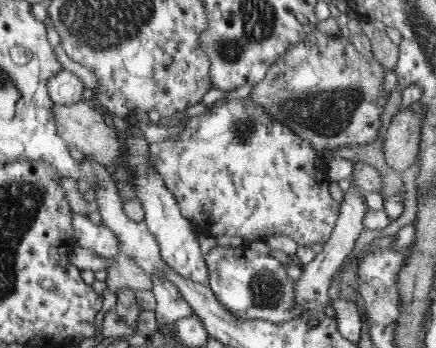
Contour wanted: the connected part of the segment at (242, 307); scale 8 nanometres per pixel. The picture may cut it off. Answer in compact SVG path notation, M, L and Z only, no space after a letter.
M245 244L238 247L217 245L204 259L208 267L207 282L215 297L240 319L261 319L281 324L297 319L303 314L304 309L295 304L293 278L285 274L285 267L281 268L281 264L275 258L271 258L270 253L253 251Z

